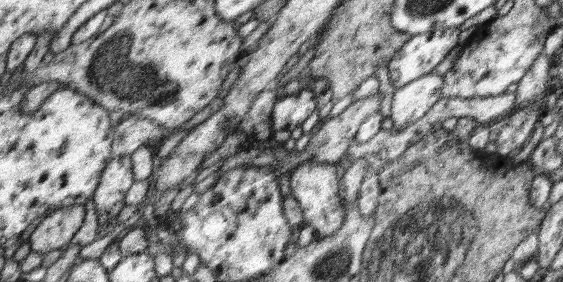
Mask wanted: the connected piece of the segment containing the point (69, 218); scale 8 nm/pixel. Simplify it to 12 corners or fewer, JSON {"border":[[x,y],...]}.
{"border":[[86,205],[48,215],[33,232],[34,253],[65,249],[86,220]]}

